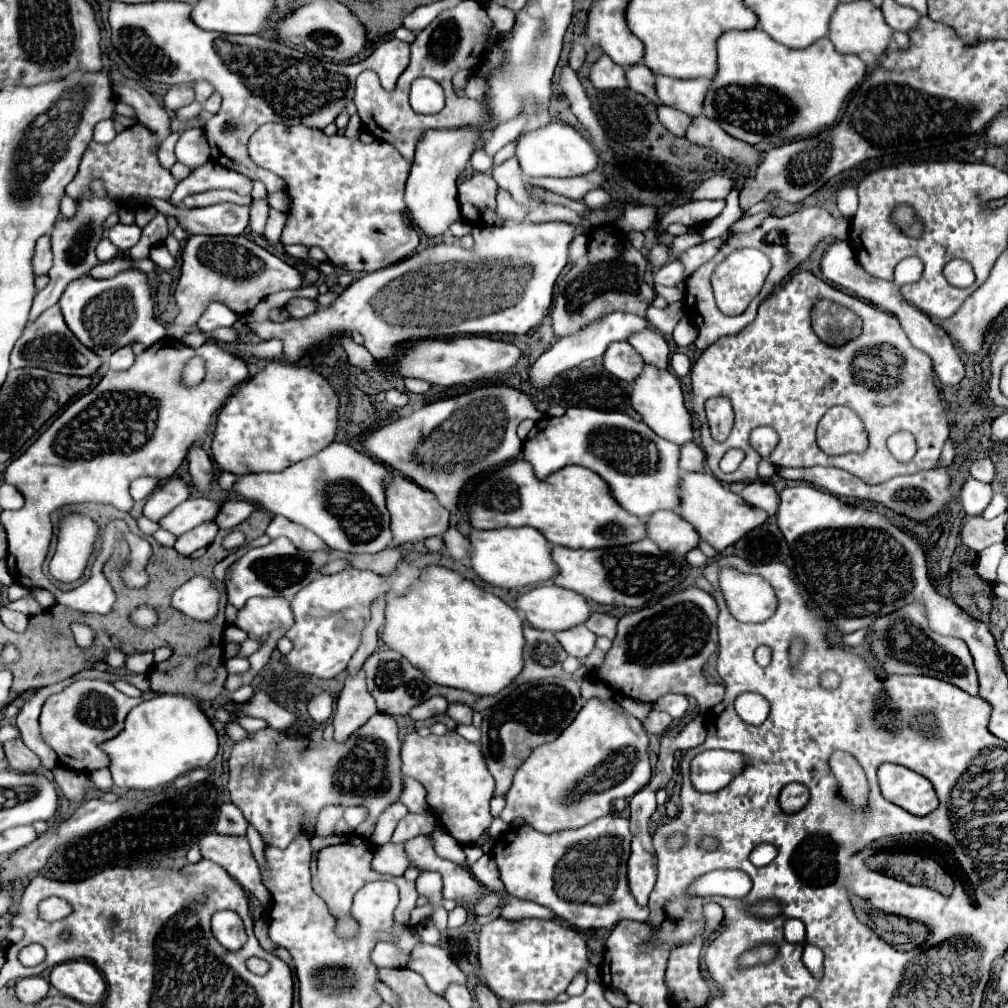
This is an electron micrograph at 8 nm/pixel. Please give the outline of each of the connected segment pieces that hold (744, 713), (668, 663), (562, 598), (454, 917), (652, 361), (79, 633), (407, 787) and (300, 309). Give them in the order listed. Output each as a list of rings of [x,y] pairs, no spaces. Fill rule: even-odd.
[[[742,693],[736,699],[736,713],[750,725],[762,725],[770,713],[770,703],[756,693]]]
[[[698,587],[672,591],[664,595],[658,603],[644,607],[642,611],[628,613],[618,621],[618,635],[614,639],[612,649],[606,653],[604,665],[596,671],[596,677],[616,687],[624,697],[632,697],[648,703],[658,701],[666,693],[682,693],[694,697],[698,701],[700,711],[706,713],[724,697],[724,687],[718,683],[714,685],[704,677],[704,665],[710,659],[710,655],[718,649],[716,619],[718,619],[718,603],[706,591]]]
[[[558,585],[536,587],[520,595],[518,611],[532,627],[546,631],[566,631],[584,625],[592,615],[590,603],[580,593]]]
[[[456,907],[454,911],[448,913],[448,927],[454,929],[454,927],[462,927],[466,923],[466,917],[468,917],[468,911],[464,907]]]
[[[650,327],[638,335],[632,335],[628,343],[642,355],[646,365],[652,365],[660,371],[670,367],[670,347],[664,341],[662,333],[658,333],[656,329]]]
[[[76,623],[76,625],[72,625],[72,631],[74,631],[74,635],[76,635],[76,643],[80,645],[80,647],[88,647],[90,643],[92,643],[92,637],[94,637],[94,631],[90,629],[90,627],[86,627],[86,625],[80,625],[80,623]]]
[[[402,777],[402,783],[404,783],[404,789],[402,789],[400,801],[404,801],[410,813],[426,813],[428,803],[426,803],[424,787],[416,779],[408,779],[408,777]]]
[[[296,297],[296,299],[290,299],[290,301],[286,303],[286,311],[290,313],[290,317],[306,317],[306,315],[314,313],[316,309],[318,309],[316,299]]]

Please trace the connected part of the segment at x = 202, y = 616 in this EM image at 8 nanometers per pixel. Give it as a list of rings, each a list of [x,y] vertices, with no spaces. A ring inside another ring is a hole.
[[[196,575],[180,585],[172,595],[172,605],[198,621],[210,621],[218,613],[220,591],[208,577]]]

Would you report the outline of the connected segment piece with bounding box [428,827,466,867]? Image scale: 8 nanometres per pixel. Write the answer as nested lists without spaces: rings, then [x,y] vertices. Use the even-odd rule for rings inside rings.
[[[436,827],[428,837],[432,839],[434,851],[436,851],[440,857],[450,859],[450,861],[466,867],[466,855],[464,855],[464,851],[462,851],[462,845],[456,843],[456,841],[444,831],[444,827]]]

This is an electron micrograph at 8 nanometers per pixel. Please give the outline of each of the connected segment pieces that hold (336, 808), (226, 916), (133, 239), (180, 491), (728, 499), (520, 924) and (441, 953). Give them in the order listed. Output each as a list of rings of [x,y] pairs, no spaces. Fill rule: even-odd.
[[[328,805],[320,811],[318,823],[316,823],[316,835],[332,835],[336,821],[342,817],[344,807],[340,805]]]
[[[218,911],[212,917],[212,933],[228,951],[236,951],[246,943],[246,931],[240,915],[234,911]]]
[[[116,223],[108,229],[108,239],[120,249],[120,251],[128,251],[130,247],[134,247],[140,239],[142,229],[138,225],[122,225]]]
[[[180,479],[166,481],[146,499],[144,517],[152,521],[160,521],[164,515],[168,515],[178,503],[186,501],[188,497],[190,497],[190,485],[186,485]]]
[[[686,473],[680,481],[680,499],[680,515],[684,515],[684,519],[692,523],[702,539],[710,543],[718,553],[722,553],[726,547],[748,535],[748,531],[764,525],[770,519],[766,511],[748,505],[740,495],[732,493],[710,473]]]
[[[492,919],[480,931],[480,971],[488,989],[512,1003],[548,1003],[566,991],[578,971],[588,969],[588,947],[570,925],[546,919]]]
[[[418,943],[414,951],[410,953],[408,967],[416,973],[420,973],[426,979],[426,985],[436,995],[444,995],[446,987],[450,983],[466,985],[466,975],[460,971],[460,967],[454,963],[454,959],[448,955],[446,949],[436,945]]]

